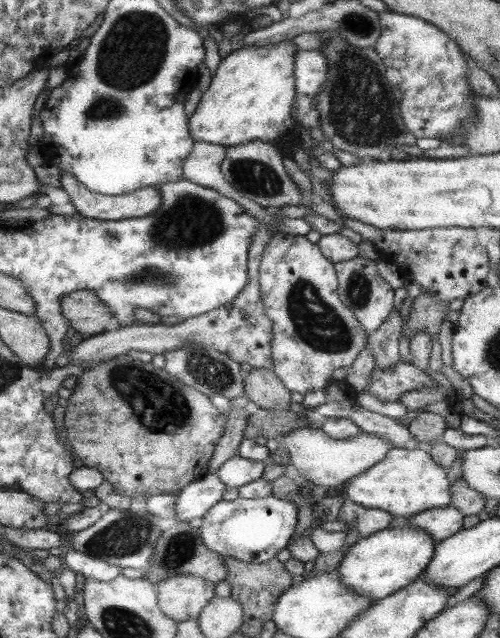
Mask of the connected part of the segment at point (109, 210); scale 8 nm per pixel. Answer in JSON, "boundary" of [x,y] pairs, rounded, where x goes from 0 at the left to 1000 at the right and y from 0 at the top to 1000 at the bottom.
{"boundary":[[[120,270],[120,295],[130,299],[136,315],[150,324],[154,334],[164,340],[190,342],[202,346],[238,346],[262,343],[262,340],[290,340],[306,334],[324,318],[324,307],[308,293],[286,293],[254,306],[212,307],[200,303],[186,303],[158,287],[156,279],[142,276],[138,270]]]}

